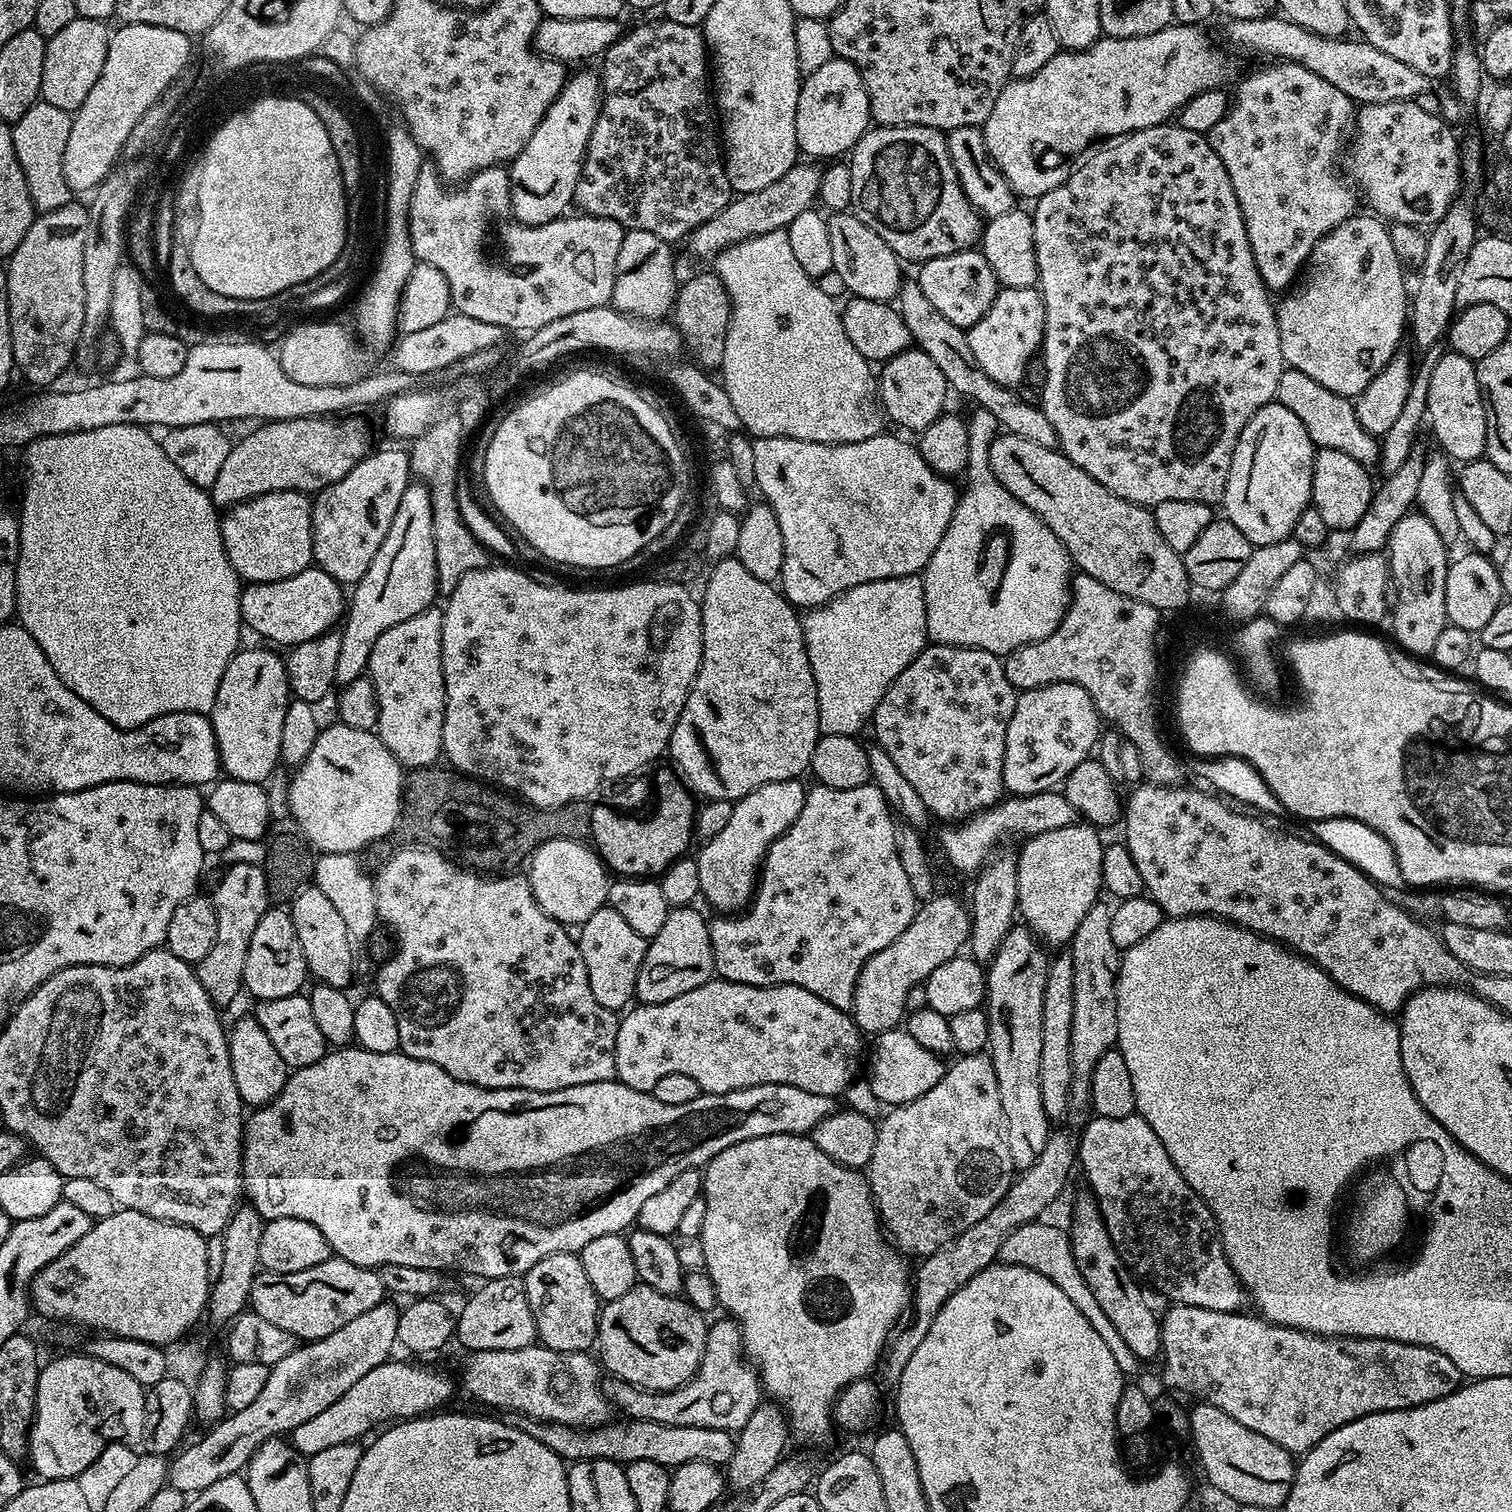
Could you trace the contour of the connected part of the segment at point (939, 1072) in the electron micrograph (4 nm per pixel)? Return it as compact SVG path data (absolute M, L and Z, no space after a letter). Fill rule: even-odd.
M899 1028L892 1029L890 1031L884 1031L879 1033L873 1040L874 1048L870 1050L870 1056L872 1052L872 1058L870 1064L866 1066L866 1079L874 1092L874 1096L883 1104L889 1107L900 1107L903 1104L908 1104L913 1101L914 1098L921 1097L922 1094L926 1094L927 1090L932 1090L934 1086L938 1084L946 1071L945 1063L943 1059L934 1052L926 1050L920 1046L918 1042L914 1041L914 1038L910 1037L907 1030Z

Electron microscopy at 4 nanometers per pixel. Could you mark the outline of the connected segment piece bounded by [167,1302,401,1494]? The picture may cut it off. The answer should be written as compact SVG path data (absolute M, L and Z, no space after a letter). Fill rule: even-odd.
M385 1302L374 1306L374 1310L366 1310L366 1314L358 1314L358 1318L346 1322L346 1326L342 1326L342 1330L334 1330L334 1334L330 1334L326 1338L301 1343L290 1354L286 1354L286 1358L282 1358L282 1362L269 1367L266 1386L262 1386L262 1394L258 1394L258 1398L254 1398L254 1402L250 1402L250 1406L246 1406L246 1410L232 1412L215 1421L209 1427L212 1429L193 1448L186 1449L187 1447L185 1447L175 1457L177 1460L171 1461L167 1483L173 1484L180 1492L195 1494L206 1490L206 1486L218 1482L218 1478L243 1473L248 1467L248 1459L252 1457L262 1442L290 1434L298 1426L302 1426L302 1422L322 1414L322 1410L326 1410L326 1406L330 1406L330 1402L338 1402L338 1398L342 1398L342 1394L346 1394L346 1390L356 1388L364 1375L370 1374L370 1370L374 1370L374 1366L384 1364L390 1359L393 1355L392 1346L394 1347L397 1343L396 1331L400 1313L399 1307L395 1308L391 1302Z

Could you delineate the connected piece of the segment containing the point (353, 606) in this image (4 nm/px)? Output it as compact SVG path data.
M412 482L409 483L406 494L402 494L402 502L398 502L398 514L394 514L394 522L390 522L390 530L386 530L386 538L382 538L382 546L378 546L374 562L370 562L370 570L366 570L366 574L362 574L360 581L351 589L346 619L340 632L342 650L338 654L336 684L343 686L365 675L370 662L370 650L374 650L374 642L378 642L378 638L382 638L382 634L386 634L390 626L398 626L398 622L406 622L406 618L414 618L422 614L422 610L433 607L435 600L432 599L435 596L438 596L438 589L434 558L434 514L430 504L430 490L422 482Z

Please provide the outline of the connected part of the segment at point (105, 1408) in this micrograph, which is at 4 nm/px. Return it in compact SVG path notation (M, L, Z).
M60 1356L43 1365L36 1383L36 1416L28 1435L27 1459L32 1460L32 1468L37 1477L44 1480L65 1480L82 1474L102 1454L109 1444L131 1441L131 1436L139 1437L144 1431L145 1389L130 1374L106 1366L93 1356Z

